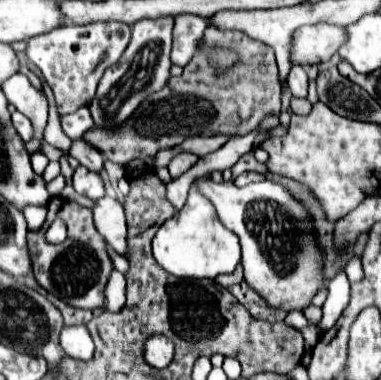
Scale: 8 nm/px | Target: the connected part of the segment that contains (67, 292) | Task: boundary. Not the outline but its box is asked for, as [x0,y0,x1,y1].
[28,202,114,308]

